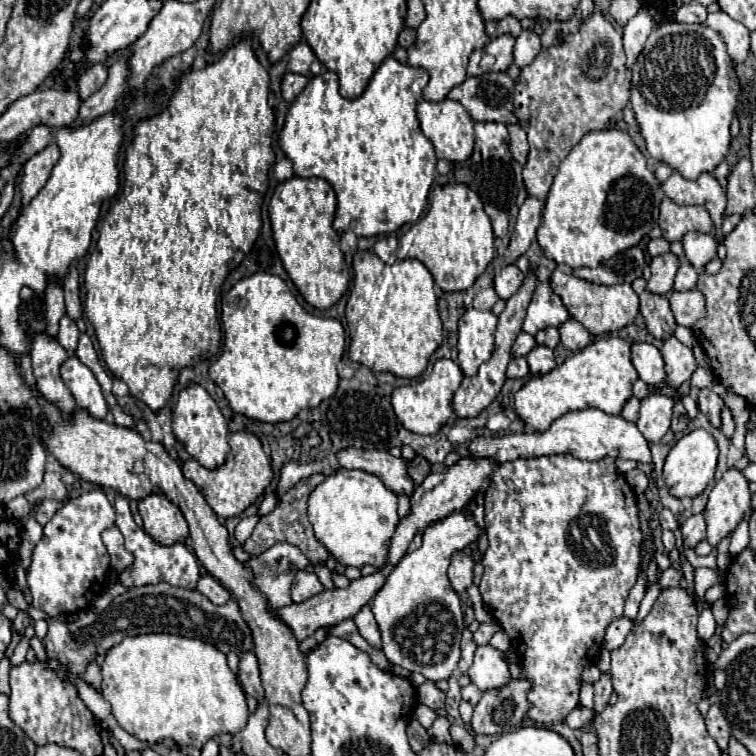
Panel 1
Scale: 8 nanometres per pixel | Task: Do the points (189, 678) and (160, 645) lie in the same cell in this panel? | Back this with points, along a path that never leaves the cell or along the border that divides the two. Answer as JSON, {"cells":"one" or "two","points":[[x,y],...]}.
{"cells":"one","points":[[175,661]]}

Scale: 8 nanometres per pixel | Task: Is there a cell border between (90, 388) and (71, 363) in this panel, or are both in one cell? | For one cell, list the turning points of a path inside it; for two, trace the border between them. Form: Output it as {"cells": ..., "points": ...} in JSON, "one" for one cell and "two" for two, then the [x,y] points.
{"cells":"one","points":[[86,374]]}

